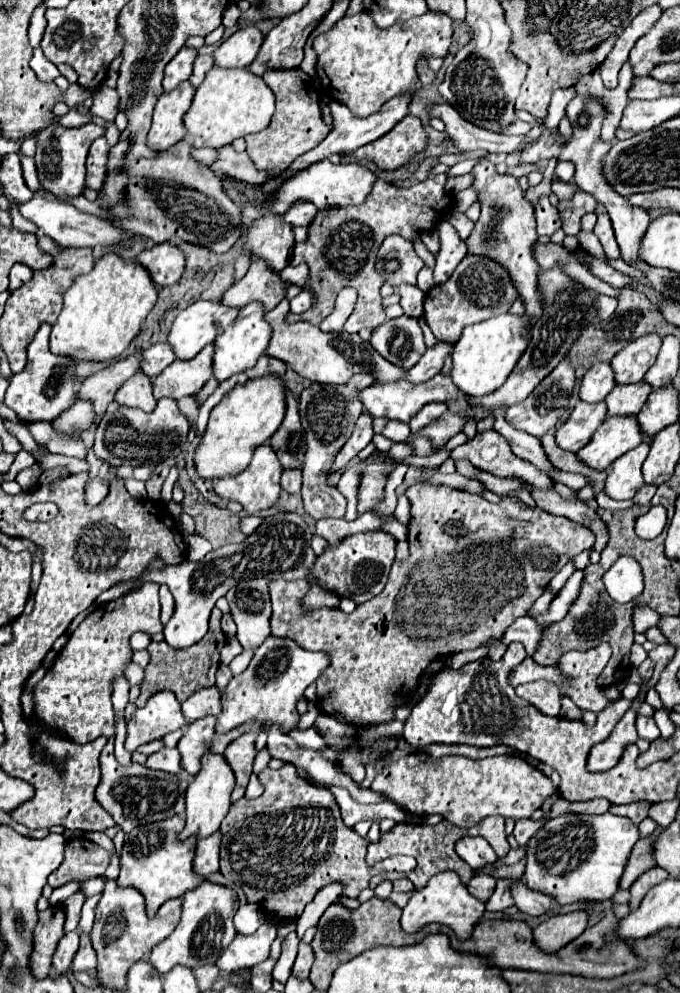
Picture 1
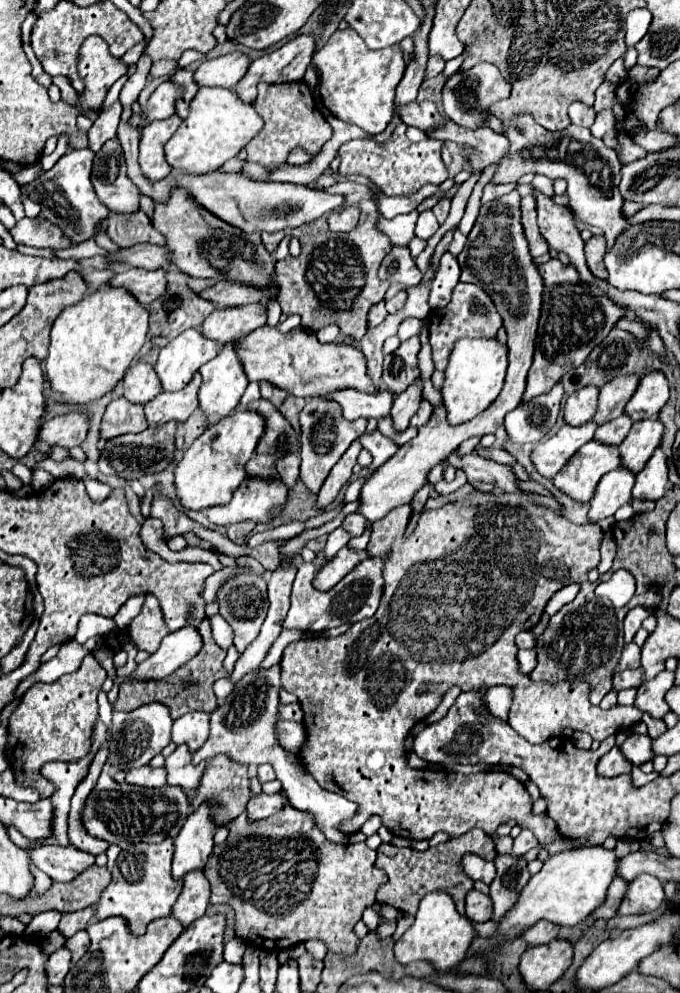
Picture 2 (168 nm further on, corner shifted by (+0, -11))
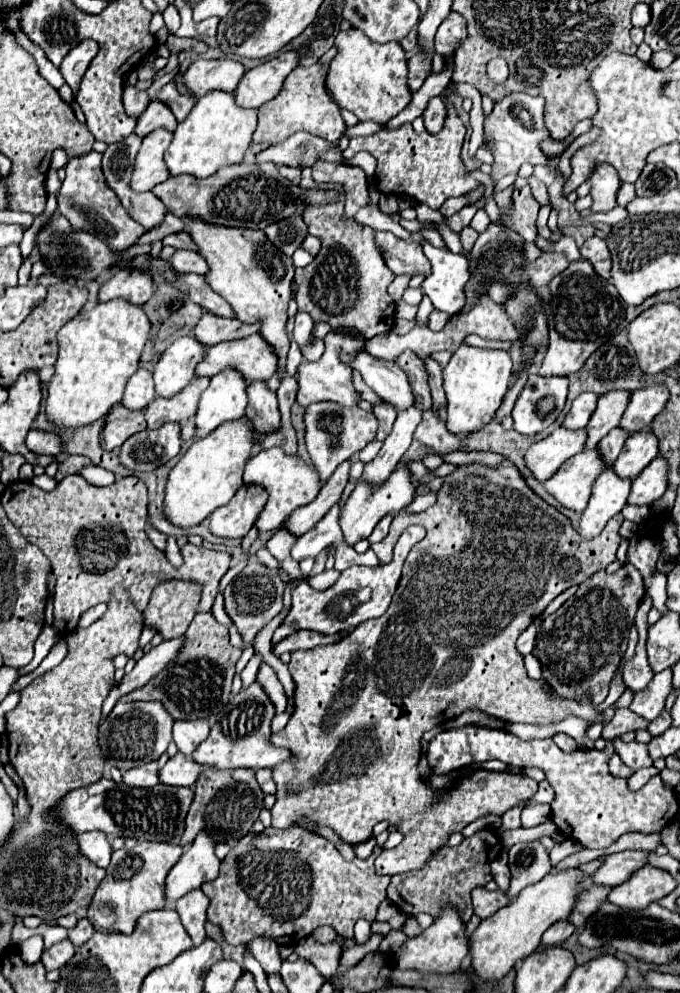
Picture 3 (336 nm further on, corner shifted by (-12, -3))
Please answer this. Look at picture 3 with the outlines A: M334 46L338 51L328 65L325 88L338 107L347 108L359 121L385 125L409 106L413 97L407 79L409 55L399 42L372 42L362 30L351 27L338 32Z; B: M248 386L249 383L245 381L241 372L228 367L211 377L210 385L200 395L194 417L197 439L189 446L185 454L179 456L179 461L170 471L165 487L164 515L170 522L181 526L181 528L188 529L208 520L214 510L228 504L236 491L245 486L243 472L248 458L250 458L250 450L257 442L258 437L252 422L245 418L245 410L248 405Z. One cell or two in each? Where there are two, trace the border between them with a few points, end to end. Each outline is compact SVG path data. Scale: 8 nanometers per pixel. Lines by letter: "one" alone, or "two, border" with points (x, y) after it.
A: one
B: two, border (244, 417), (224, 421), (205, 436), (197, 438)

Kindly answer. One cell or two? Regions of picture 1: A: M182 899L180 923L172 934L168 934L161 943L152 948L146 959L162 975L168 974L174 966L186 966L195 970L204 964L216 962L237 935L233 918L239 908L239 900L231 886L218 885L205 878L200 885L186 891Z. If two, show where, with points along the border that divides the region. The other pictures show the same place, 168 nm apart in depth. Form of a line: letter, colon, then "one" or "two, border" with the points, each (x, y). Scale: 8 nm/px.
A: one

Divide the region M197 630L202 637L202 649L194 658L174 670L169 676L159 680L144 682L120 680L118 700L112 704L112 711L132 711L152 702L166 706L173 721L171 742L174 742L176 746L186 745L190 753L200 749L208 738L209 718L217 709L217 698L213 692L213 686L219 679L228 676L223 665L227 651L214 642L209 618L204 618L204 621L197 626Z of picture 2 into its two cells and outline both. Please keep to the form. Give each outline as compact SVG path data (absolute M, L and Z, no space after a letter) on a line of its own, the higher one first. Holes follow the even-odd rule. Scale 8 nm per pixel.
M204 618L204 621L197 626L197 630L202 637L202 649L194 658L174 670L169 676L159 680L153 679L144 682L128 679L120 680L118 700L112 704L112 711L132 711L137 707L144 706L144 704L158 702L168 708L172 721L175 721L190 712L204 711L212 713L216 710L217 698L215 692L213 692L213 686L219 679L228 676L223 665L227 651L214 642L209 618Z
M194 711L173 721L171 742L176 746L186 745L190 753L200 749L209 735L211 713Z

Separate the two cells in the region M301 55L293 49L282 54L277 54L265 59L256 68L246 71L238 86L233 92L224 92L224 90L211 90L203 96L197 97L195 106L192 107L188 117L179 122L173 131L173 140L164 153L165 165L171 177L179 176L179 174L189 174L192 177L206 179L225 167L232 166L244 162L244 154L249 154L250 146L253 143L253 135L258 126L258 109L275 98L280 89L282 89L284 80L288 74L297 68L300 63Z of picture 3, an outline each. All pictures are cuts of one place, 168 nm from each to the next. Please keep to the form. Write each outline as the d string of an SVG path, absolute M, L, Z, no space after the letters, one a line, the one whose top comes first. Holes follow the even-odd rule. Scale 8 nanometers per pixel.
M292 49L267 58L256 68L246 71L235 89L238 106L257 109L275 98L300 59L301 55Z
M211 90L203 96L197 97L188 117L179 122L173 131L173 140L164 153L165 165L171 177L179 174L189 174L192 177L206 179L225 167L244 162L244 154L249 154L253 143L253 135L258 126L258 109L238 106L235 93L224 90Z

